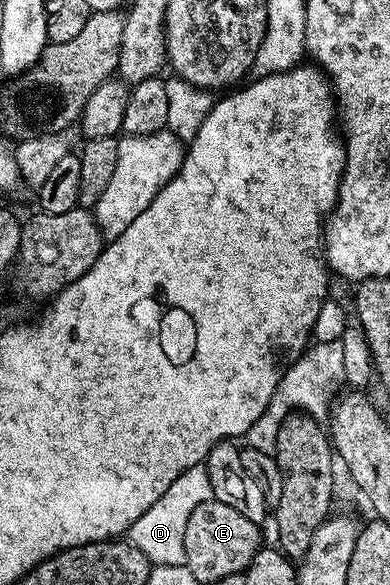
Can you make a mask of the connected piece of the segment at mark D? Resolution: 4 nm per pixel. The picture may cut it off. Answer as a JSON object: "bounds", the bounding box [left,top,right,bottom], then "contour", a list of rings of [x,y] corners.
{"bounds":[128,464,213,566],"contour":[[[205,464],[196,467],[188,467],[136,523],[132,523],[128,530],[128,540],[130,544],[144,551],[144,555],[150,561],[151,566],[155,565],[185,565],[186,556],[184,555],[184,530],[188,527],[188,518],[191,517],[192,511],[200,507],[200,503],[213,500],[213,489],[210,485]]]}

